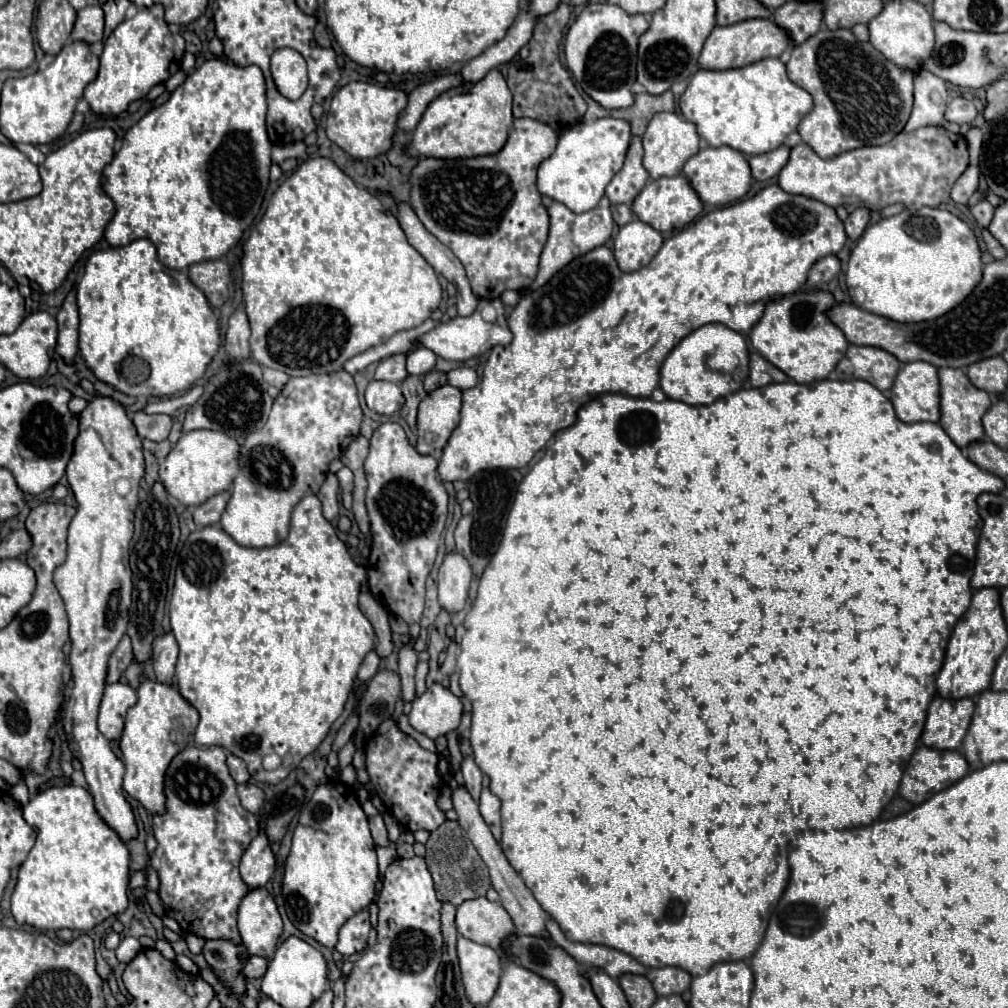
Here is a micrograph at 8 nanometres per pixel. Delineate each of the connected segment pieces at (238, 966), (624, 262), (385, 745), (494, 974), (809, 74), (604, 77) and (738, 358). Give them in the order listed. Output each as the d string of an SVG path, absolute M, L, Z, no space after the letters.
M205 940L203 956L211 966L217 980L231 992L231 996L247 994L247 978L243 974L247 950L243 944L233 944L231 940Z
M641 220L625 224L615 236L615 258L621 272L635 272L647 266L663 244L661 232Z
M393 720L381 724L377 734L367 742L367 774L377 796L385 802L399 824L411 832L437 830L447 818L437 808L441 778L437 774L437 754L423 750L413 738L403 734Z
M459 936L457 952L459 952L465 994L473 1004L487 1006L497 992L503 972L499 954L493 948L481 946L463 936Z
M819 30L815 36L805 40L805 44L795 46L791 60L787 62L787 74L791 82L805 88L813 96L815 108L801 120L797 132L801 134L801 140L821 158L833 158L861 146L887 144L905 128L911 116L913 72L887 60L873 48L871 42L859 42L851 30Z
M589 4L577 16L565 36L565 62L577 84L607 110L633 106L635 96L631 86L637 78L637 42L639 36L649 28L649 22L641 16L629 16L615 4Z
M705 324L685 336L665 358L661 366L661 390L667 394L671 400L679 400L685 404L711 404L731 392L737 392L743 386L745 376L749 376L749 352L747 352L747 342L743 334L723 326L723 324Z

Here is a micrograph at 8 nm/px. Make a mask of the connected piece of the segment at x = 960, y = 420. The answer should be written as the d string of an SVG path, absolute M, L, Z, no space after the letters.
M939 368L941 380L941 426L949 434L949 438L959 446L967 448L971 442L979 442L985 438L985 430L981 424L983 414L991 408L991 396L985 390L975 388L967 374L959 368Z

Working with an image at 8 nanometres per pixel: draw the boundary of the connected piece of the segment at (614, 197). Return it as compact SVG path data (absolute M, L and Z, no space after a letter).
M635 136L631 140L621 172L617 172L609 182L609 186L605 188L605 196L613 206L631 204L635 196L643 190L643 186L649 182L649 174L641 160L643 160L643 146L641 146L641 138Z

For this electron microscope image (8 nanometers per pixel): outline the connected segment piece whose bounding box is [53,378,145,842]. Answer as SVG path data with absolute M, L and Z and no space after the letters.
M87 378L81 380L81 388L93 394L93 398L89 400L87 408L79 414L79 434L73 442L73 454L65 472L67 482L77 500L77 512L69 526L67 560L61 568L57 568L53 576L57 590L65 602L67 616L69 616L69 634L71 634L69 662L71 662L73 680L75 680L73 692L65 708L63 730L65 730L71 754L79 758L83 764L83 772L89 784L89 792L93 794L97 814L113 832L117 832L117 836L123 842L129 842L137 838L137 824L135 824L135 814L131 810L131 804L127 802L123 794L123 786L121 786L125 764L115 756L115 752L109 746L109 740L97 730L97 710L101 704L103 688L105 688L107 660L127 630L127 612L129 612L131 592L133 592L133 582L131 582L133 574L129 566L129 542L133 538L133 516L139 506L139 482L145 474L145 460L143 460L141 438L135 430L135 424L129 420L125 406L109 396L99 396Z

